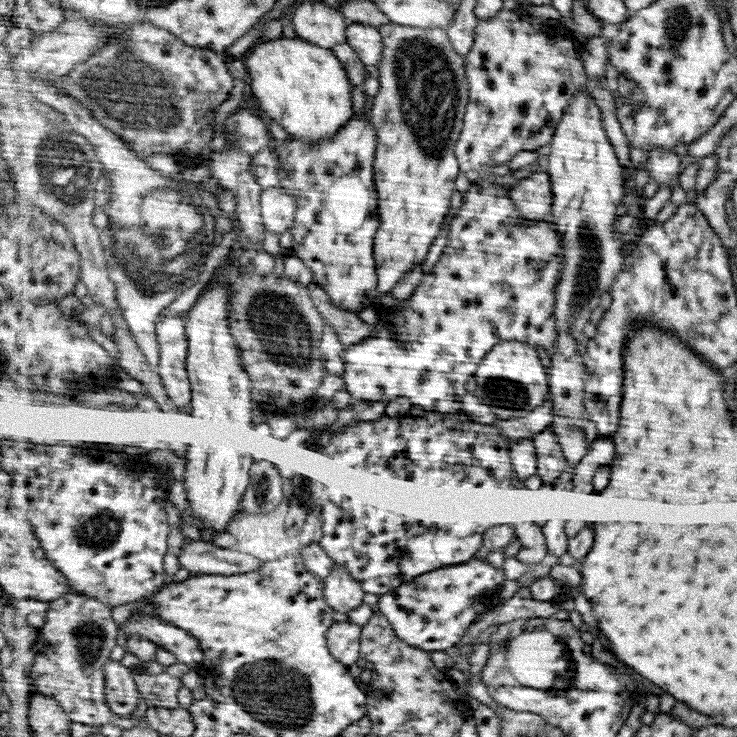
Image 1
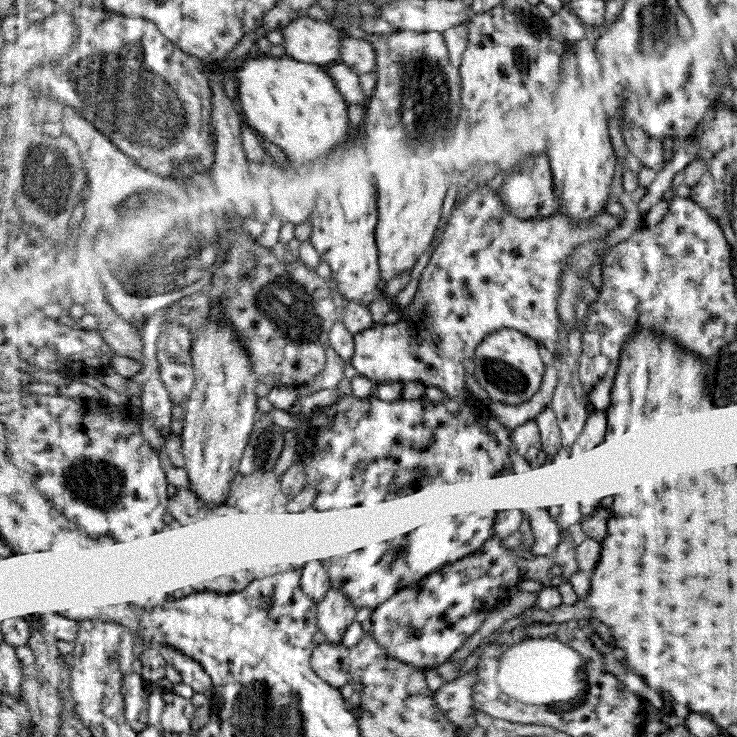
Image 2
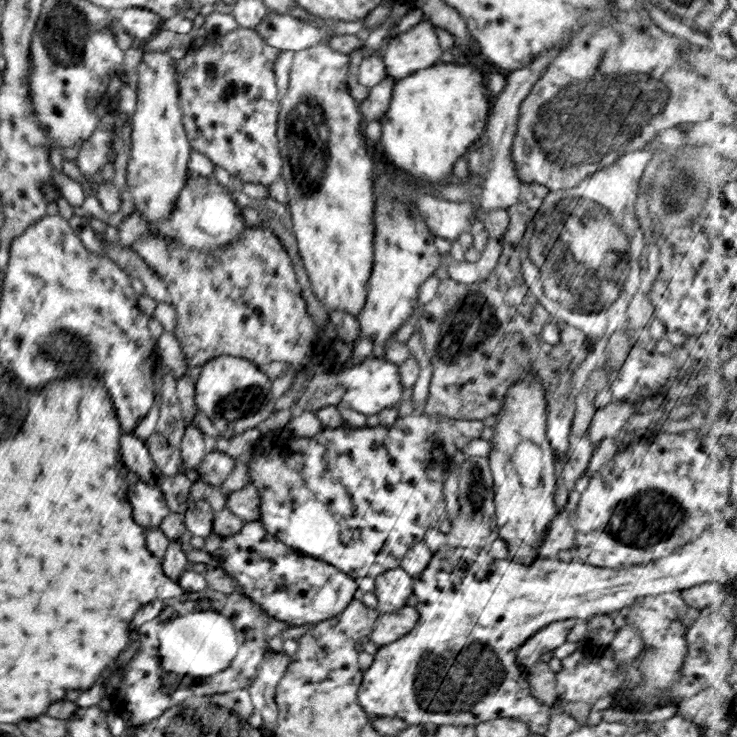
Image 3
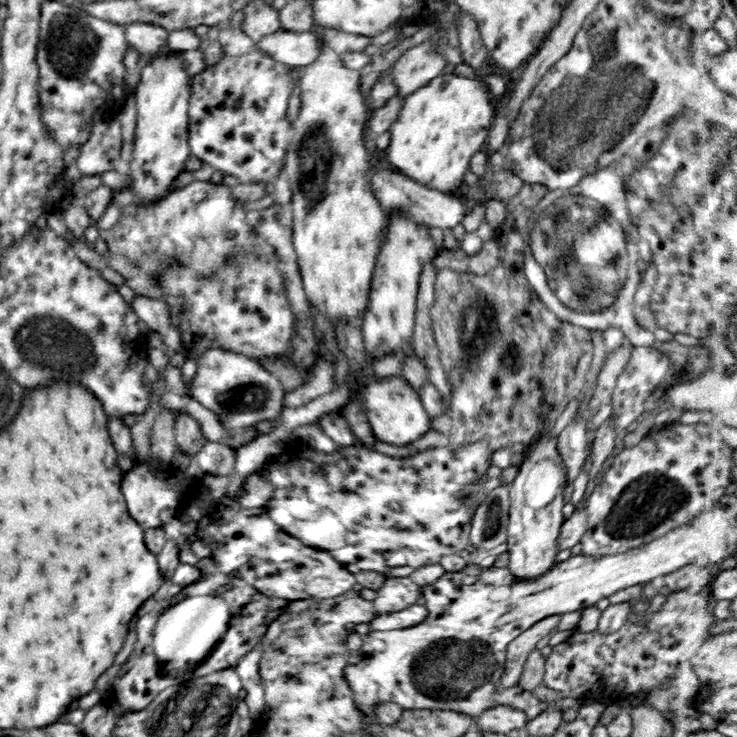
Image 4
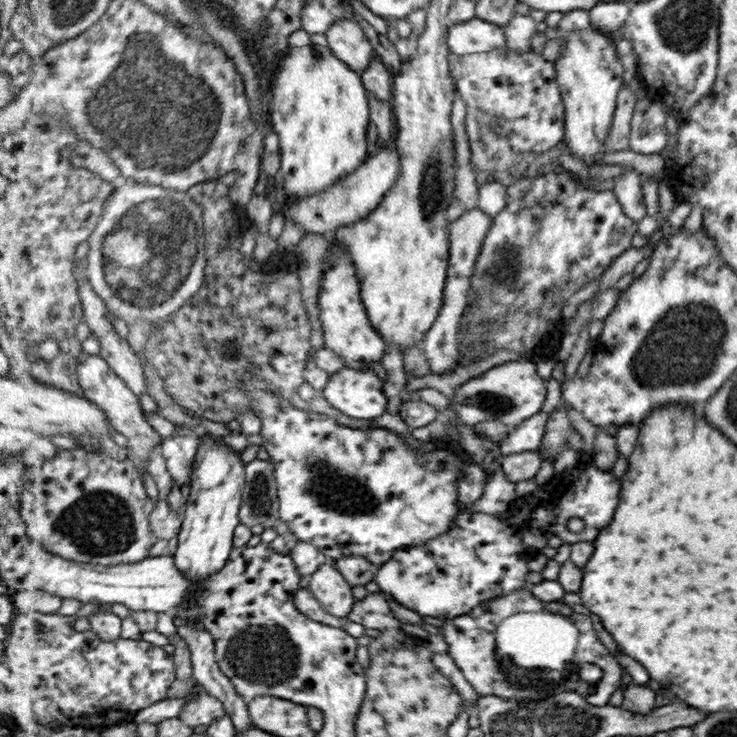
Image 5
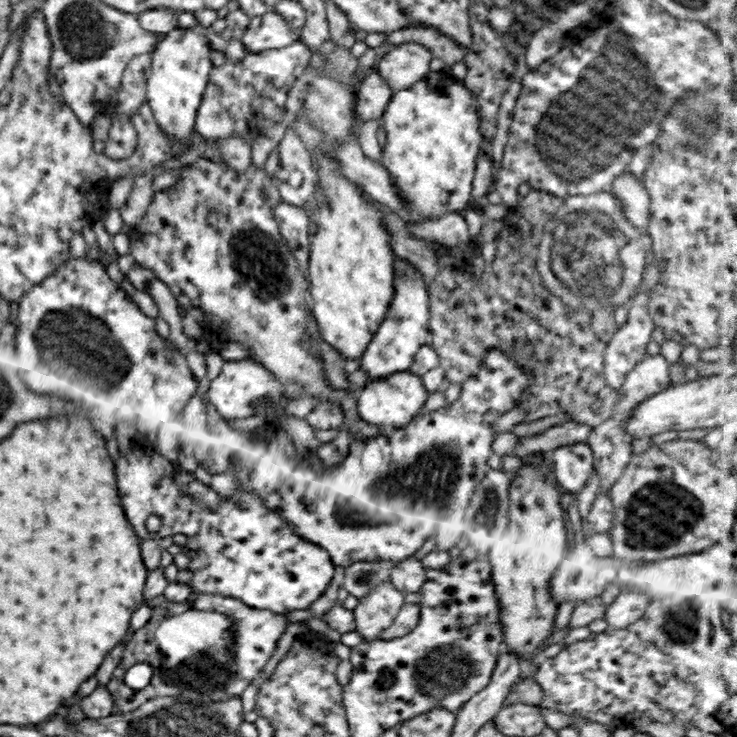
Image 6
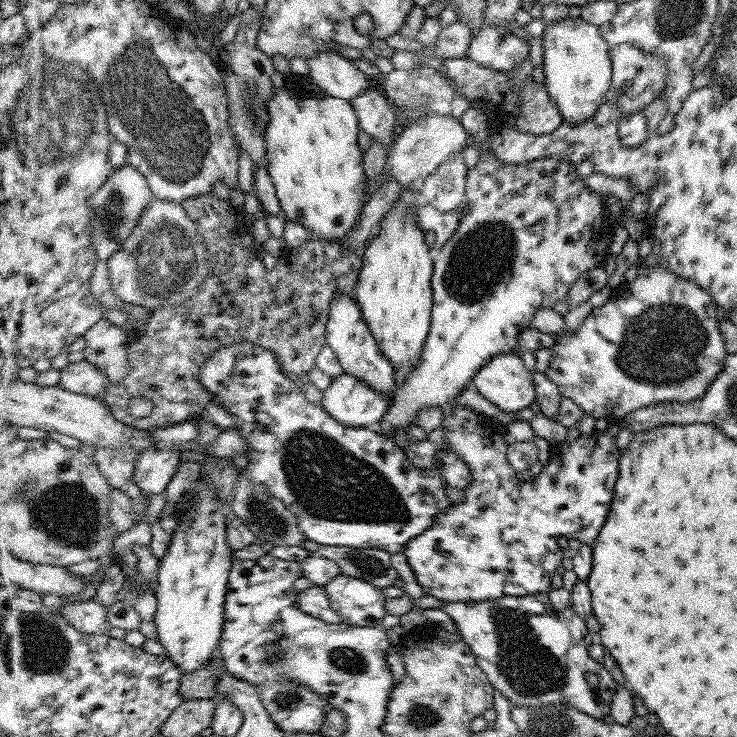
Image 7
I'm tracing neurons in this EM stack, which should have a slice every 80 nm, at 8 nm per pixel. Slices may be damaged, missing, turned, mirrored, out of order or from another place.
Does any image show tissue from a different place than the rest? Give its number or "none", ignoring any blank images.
none

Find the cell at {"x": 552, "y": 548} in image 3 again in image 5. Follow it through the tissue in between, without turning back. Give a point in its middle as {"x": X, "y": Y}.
{"x": 166, "y": 525}

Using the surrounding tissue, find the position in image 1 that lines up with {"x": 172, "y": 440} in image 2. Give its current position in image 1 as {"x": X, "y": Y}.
{"x": 172, "y": 488}

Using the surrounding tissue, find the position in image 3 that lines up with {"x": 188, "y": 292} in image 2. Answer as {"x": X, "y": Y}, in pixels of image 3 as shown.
{"x": 555, "y": 311}

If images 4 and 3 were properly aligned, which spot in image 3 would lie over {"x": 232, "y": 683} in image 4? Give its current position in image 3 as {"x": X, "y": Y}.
{"x": 245, "y": 708}

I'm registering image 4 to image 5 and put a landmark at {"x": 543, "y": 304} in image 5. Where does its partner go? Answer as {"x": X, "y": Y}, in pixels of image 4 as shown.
{"x": 196, "y": 296}

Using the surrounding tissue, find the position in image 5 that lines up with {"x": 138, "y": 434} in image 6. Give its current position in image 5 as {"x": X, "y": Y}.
{"x": 599, "y": 444}

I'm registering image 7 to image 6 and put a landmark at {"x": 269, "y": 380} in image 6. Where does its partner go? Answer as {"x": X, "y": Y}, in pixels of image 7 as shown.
{"x": 475, "y": 374}

